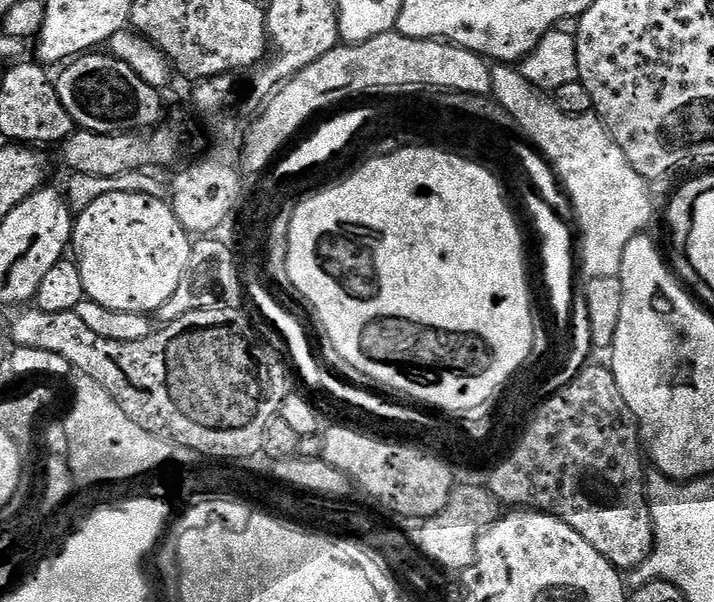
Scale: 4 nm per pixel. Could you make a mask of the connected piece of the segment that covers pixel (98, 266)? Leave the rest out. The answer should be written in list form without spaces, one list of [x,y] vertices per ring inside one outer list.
[[[107,192],[90,202],[75,217],[72,225],[71,255],[82,274],[82,286],[87,299],[106,306],[106,310],[126,310],[155,314],[162,302],[170,299],[186,266],[190,266],[190,254],[194,240],[178,222],[171,203],[167,199],[141,192]]]

